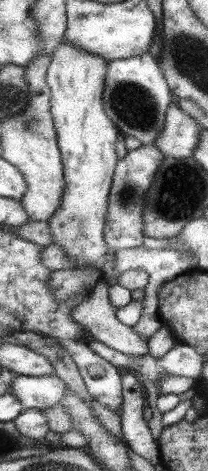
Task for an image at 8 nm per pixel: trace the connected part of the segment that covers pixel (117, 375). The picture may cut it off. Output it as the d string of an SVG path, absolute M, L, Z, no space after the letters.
M45 336L55 339L63 348L69 351L69 354L73 357L73 360L77 363L78 369L81 371L82 377L86 383L89 393L101 404L109 407L109 410L113 410L119 414L119 410L122 409L124 404L124 385L122 374L113 363L103 358L91 347L87 342L77 340L61 340L55 336Z

